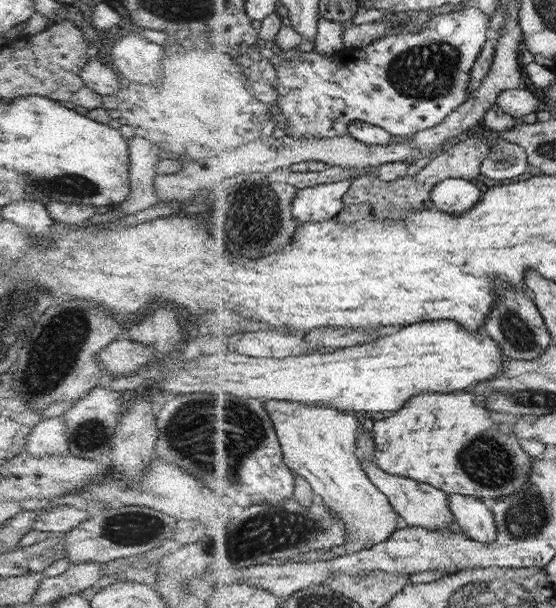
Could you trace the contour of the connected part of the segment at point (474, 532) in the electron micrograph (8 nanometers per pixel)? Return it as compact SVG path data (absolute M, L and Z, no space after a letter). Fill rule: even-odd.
M463 494L450 495L451 509L462 532L471 540L481 543L494 542L498 537L498 528L493 511L490 511L480 498Z

